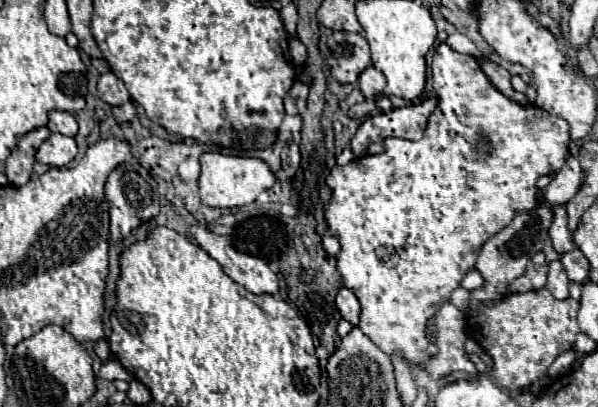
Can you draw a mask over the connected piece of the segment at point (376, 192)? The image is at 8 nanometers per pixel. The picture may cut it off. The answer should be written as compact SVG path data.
M440 43L433 56L432 78L433 88L436 91L436 97L438 97L438 105L436 105L436 111L430 115L424 137L420 141L388 137L388 139L384 139L384 147L386 147L384 153L364 155L360 159L354 159L346 167L334 167L330 177L328 177L328 187L332 189L332 199L330 199L330 205L324 213L326 223L328 223L328 233L334 235L342 245L340 253L336 255L338 273L342 275L344 285L358 297L358 301L362 305L362 313L360 313L362 333L368 335L372 339L372 343L378 345L388 355L392 355L392 349L400 349L400 355L406 361L414 363L414 365L422 365L424 361L430 359L426 355L426 347L428 347L426 325L428 325L428 319L434 317L434 313L440 309L440 305L450 299L450 293L460 285L466 271L474 267L476 253L480 251L484 241L488 241L492 235L502 231L516 217L516 213L522 213L522 211L528 211L528 209L536 207L536 203L538 203L538 199L536 199L536 191L538 191L536 181L538 181L538 177L554 175L564 165L566 155L568 155L568 143L570 143L570 133L568 133L570 127L564 119L560 119L556 115L550 115L550 113L546 113L544 109L540 109L536 105L522 107L522 105L514 103L512 99L504 97L488 81L488 77L480 69L478 59L472 57L472 55L456 53L446 43Z

